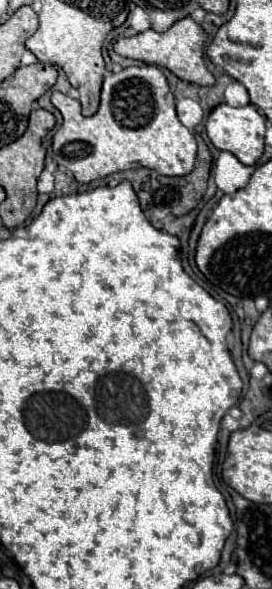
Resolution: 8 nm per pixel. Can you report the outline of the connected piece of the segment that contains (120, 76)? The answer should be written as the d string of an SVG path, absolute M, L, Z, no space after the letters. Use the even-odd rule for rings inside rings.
M145 64L107 74L101 106L91 118L83 118L79 100L67 94L53 92L51 102L63 114L63 124L53 134L53 160L69 170L77 182L89 184L91 180L131 168L151 168L163 176L185 176L193 170L197 156L195 136L179 122L175 96L157 66Z

